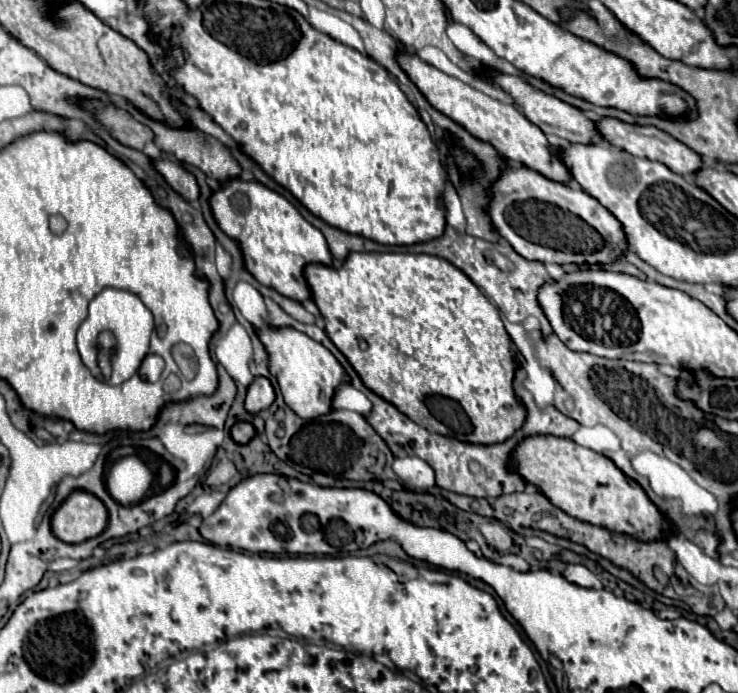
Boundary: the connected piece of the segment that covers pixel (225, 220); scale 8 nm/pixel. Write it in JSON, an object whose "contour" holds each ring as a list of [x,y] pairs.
{"contour":[[[236,178],[212,194],[210,206],[220,228],[230,238],[240,242],[246,268],[260,284],[274,288],[282,296],[296,302],[312,298],[312,290],[304,278],[304,266],[332,266],[334,260],[326,248],[326,238],[322,238],[322,232],[306,222],[284,196],[268,190],[260,182],[246,182]]]}

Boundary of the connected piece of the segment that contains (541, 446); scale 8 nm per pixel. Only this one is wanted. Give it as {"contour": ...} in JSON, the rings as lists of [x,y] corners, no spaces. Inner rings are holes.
{"contour":[[[556,436],[526,438],[514,450],[512,466],[528,484],[540,488],[554,506],[582,522],[604,526],[610,532],[628,534],[636,540],[664,540],[664,536],[670,536],[666,532],[668,518],[646,496],[642,486],[618,470],[610,458],[574,440]]]}

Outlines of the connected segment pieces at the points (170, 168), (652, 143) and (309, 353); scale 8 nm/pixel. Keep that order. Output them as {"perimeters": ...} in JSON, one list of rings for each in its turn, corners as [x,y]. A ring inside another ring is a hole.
{"perimeters":[[[[154,158],[154,166],[180,196],[184,196],[190,202],[200,198],[200,186],[196,178],[188,170],[184,170],[180,164],[164,160],[164,158]]],[[[600,118],[596,122],[600,134],[614,146],[620,146],[624,148],[626,152],[630,152],[632,156],[638,156],[638,158],[648,158],[648,160],[656,160],[656,162],[662,162],[666,164],[672,172],[680,174],[680,176],[692,176],[696,172],[700,172],[704,168],[702,164],[702,158],[696,154],[696,152],[690,152],[690,148],[686,148],[686,144],[674,140],[670,134],[654,128],[654,126],[636,126],[636,124],[626,124],[626,122],[620,122],[620,120],[614,120],[614,118]]],[[[294,328],[258,330],[258,336],[270,356],[270,372],[278,378],[284,402],[304,420],[314,420],[314,416],[324,416],[330,412],[336,388],[350,382],[350,376],[332,352]]]]}

